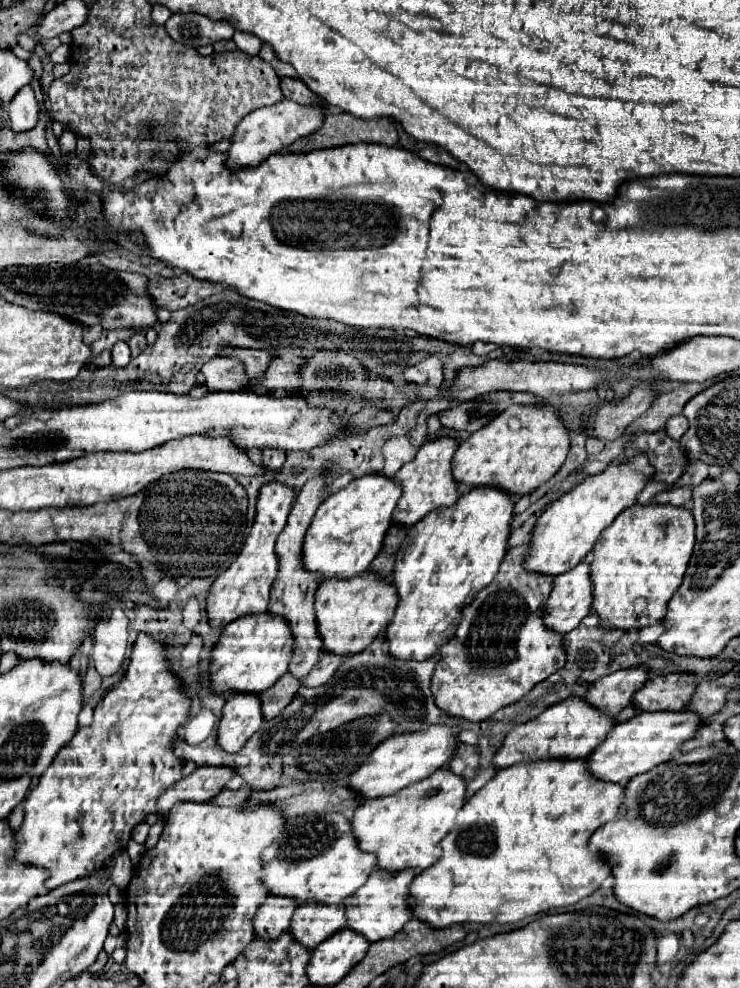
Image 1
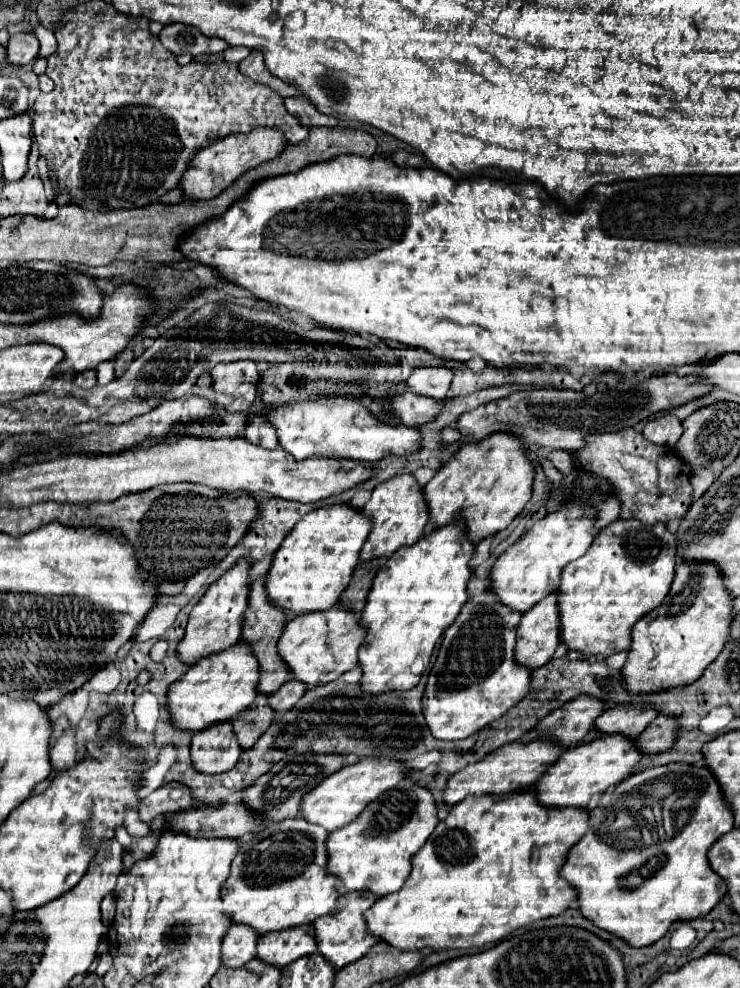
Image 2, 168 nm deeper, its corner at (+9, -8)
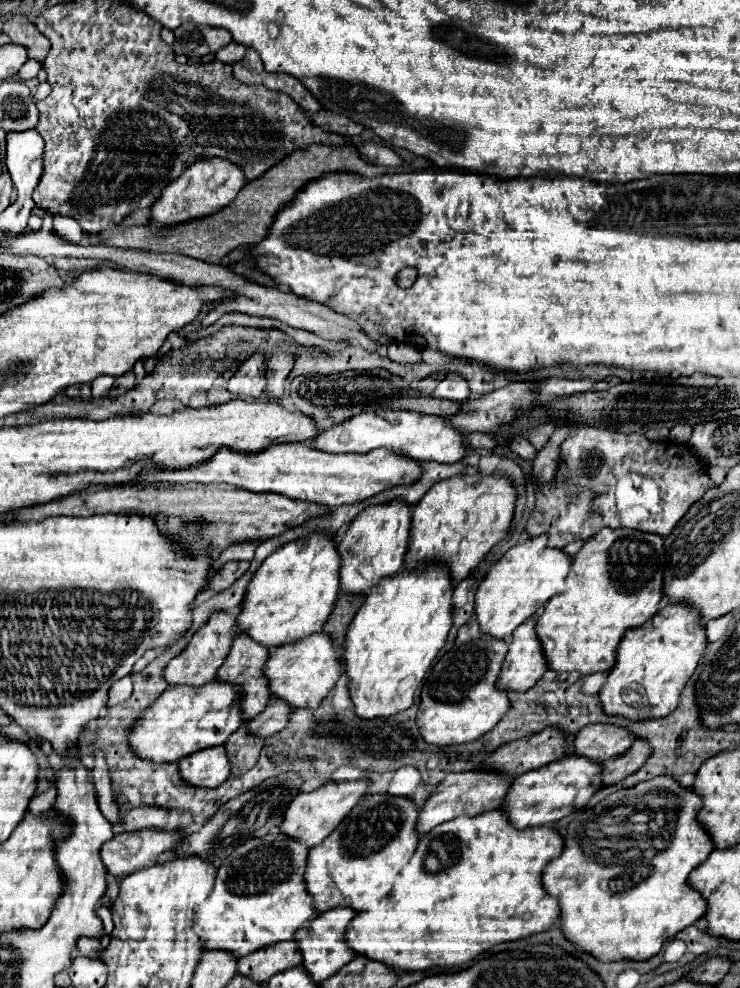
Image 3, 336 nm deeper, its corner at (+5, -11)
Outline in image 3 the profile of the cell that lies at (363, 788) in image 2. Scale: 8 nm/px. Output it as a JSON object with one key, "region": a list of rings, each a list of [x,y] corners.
{"region":[[[371,780],[327,782],[311,792],[299,794],[285,810],[285,820],[281,824],[281,832],[285,832],[291,838],[305,840],[307,846],[321,844],[321,840],[325,840],[325,836],[329,836],[329,832],[333,832],[333,828],[337,828],[337,824],[341,824],[341,820],[345,820],[345,816],[349,816],[349,812],[359,804],[359,800],[363,800],[367,796],[369,786],[371,786]]]}

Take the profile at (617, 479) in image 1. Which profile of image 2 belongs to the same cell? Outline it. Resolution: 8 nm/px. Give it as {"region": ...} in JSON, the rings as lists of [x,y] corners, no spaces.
{"region":[[[567,503],[559,511],[553,511],[539,519],[515,545],[501,553],[501,557],[497,557],[497,561],[491,565],[489,589],[497,595],[499,603],[509,607],[511,611],[525,613],[543,597],[555,593],[561,569],[587,553],[595,537],[593,523],[595,509],[577,503]]]}

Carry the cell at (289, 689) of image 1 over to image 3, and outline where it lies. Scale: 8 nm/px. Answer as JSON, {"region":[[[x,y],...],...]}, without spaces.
{"region":[[[243,722],[241,728],[233,732],[233,736],[229,736],[229,740],[225,742],[227,756],[231,760],[231,776],[241,776],[247,770],[251,770],[257,764],[257,758],[265,742],[263,738],[249,734],[247,724],[249,722]]]}

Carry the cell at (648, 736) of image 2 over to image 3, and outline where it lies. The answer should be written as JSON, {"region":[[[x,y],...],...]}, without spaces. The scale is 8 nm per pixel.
{"region":[[[635,740],[627,752],[621,756],[615,756],[613,760],[605,760],[605,770],[603,770],[603,786],[617,784],[625,776],[637,772],[641,764],[645,764],[645,758],[649,758],[649,744],[645,740]]]}

